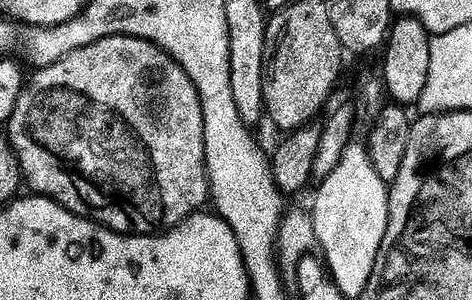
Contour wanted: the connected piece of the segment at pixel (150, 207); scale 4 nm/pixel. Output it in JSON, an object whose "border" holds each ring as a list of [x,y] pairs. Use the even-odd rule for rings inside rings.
{"border":[[[110,36],[101,38],[84,48],[73,50],[69,55],[60,58],[55,65],[40,68],[34,75],[36,75],[35,81],[32,84],[30,81],[26,85],[25,94],[27,95],[26,120],[31,120],[31,124],[35,124],[35,136],[39,136],[39,140],[43,140],[47,148],[55,148],[55,152],[63,152],[63,156],[71,156],[75,164],[83,164],[83,172],[87,172],[87,176],[95,176],[99,184],[107,184],[107,188],[101,186],[97,188],[91,184],[87,184],[86,188],[91,190],[91,195],[100,204],[105,203],[107,198],[125,204],[125,208],[121,210],[127,214],[127,218],[131,218],[129,236],[135,236],[135,226],[133,226],[135,216],[141,216],[145,224],[149,224],[147,236],[168,231],[173,224],[170,215],[153,214],[153,210],[161,210],[161,196],[165,198],[165,188],[159,194],[149,194],[149,196],[159,196],[155,198],[155,202],[139,204],[131,188],[123,190],[119,186],[119,156],[123,156],[123,144],[131,144],[131,140],[139,140],[139,136],[143,136],[157,148],[155,156],[201,156],[201,172],[207,172],[203,103],[199,91],[195,89],[195,83],[189,78],[189,74],[185,74],[183,67],[153,42],[132,36]],[[161,64],[163,64],[163,72],[167,66],[167,104],[153,94],[151,86],[155,82],[143,76],[149,70],[149,66],[151,72],[155,74],[161,68]]]}

